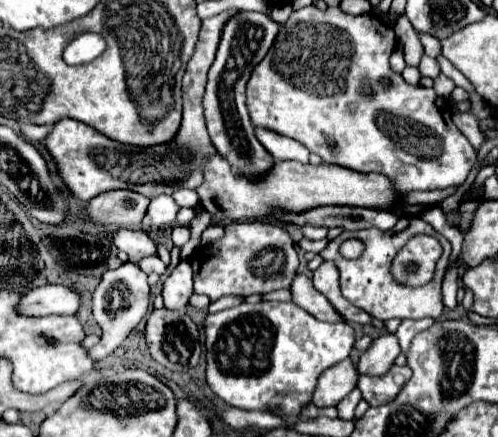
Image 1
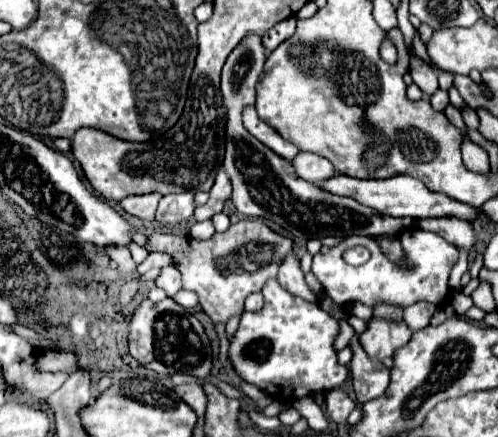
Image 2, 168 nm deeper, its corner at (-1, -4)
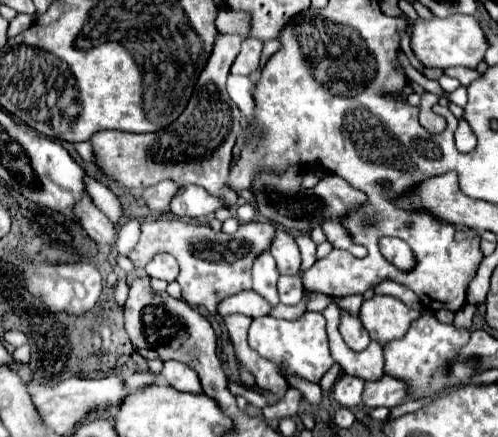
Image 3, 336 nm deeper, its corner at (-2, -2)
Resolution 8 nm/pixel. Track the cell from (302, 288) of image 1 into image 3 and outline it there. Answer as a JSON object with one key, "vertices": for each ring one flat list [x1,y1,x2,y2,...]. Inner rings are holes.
{"vertices":[[279,230,273,244,271,244,271,254,277,262,277,270,281,276,295,276,299,272,299,264,301,264,301,258,299,258,299,246,295,242,295,238,285,232,285,230]]}

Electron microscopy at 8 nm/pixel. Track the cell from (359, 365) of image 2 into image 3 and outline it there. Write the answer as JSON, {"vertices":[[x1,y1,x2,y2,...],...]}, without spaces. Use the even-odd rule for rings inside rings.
{"vertices":[[343,312,343,318,341,318,341,326,339,326,339,332,345,340,345,344,353,350,353,352,361,352,369,346,369,334,365,332,363,324,359,322,357,316,349,316,347,312]]}

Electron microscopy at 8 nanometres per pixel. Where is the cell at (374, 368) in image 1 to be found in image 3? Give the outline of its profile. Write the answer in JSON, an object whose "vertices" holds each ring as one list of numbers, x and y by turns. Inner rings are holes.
{"vertices":[[373,296,371,300,363,302,361,312,359,312,359,320,363,322,371,340,385,346,391,340,403,338,407,334,409,326,417,318,421,318,423,314,425,314,425,310,407,308,397,298]]}

